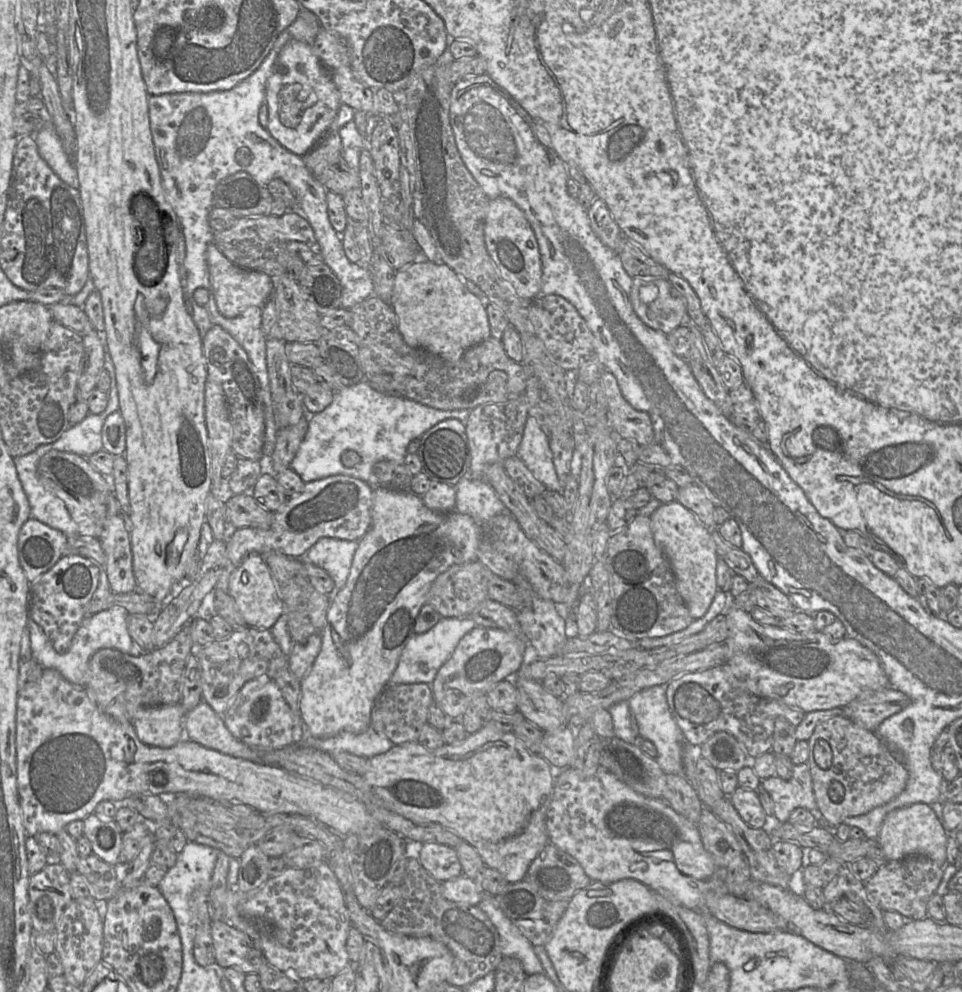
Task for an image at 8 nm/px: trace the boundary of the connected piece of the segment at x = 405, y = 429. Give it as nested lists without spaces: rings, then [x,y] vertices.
[[[367,381],[342,387],[334,393],[332,403],[323,411],[309,416],[307,433],[291,462],[291,468],[304,483],[333,475],[346,475],[360,479],[371,487],[379,485],[373,466],[381,460],[403,463],[407,447],[414,439],[419,439],[426,431],[445,419],[458,419],[465,424],[471,410],[439,410],[423,405],[399,395],[391,395],[375,390]]]

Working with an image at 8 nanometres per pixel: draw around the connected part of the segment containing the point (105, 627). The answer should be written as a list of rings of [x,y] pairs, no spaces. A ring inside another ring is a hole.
[[[112,606],[96,614],[86,616],[73,636],[71,645],[65,653],[58,653],[52,646],[42,628],[28,618],[27,628],[30,636],[32,659],[35,659],[43,668],[57,670],[70,683],[84,687],[90,657],[101,648],[114,648],[123,653],[139,656],[142,648],[131,638],[127,629],[129,613],[120,606]]]

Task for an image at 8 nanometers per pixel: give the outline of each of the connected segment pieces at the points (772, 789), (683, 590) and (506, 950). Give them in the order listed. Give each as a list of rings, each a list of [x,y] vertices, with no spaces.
[[[806,762],[800,765],[794,765],[793,775],[789,780],[783,780],[777,775],[761,781],[761,787],[771,796],[774,802],[773,821],[776,823],[785,823],[788,821],[791,813],[796,808],[805,808],[811,812],[817,813],[817,802],[812,787],[812,778],[809,764]]]
[[[678,501],[662,503],[650,516],[656,545],[667,558],[676,587],[691,617],[696,620],[708,611],[716,593],[718,555],[711,530],[699,522],[694,513]]]
[[[484,894],[477,906],[495,926],[499,934],[503,956],[518,959],[527,975],[544,973],[544,968],[534,951],[534,946],[506,916],[495,896]]]

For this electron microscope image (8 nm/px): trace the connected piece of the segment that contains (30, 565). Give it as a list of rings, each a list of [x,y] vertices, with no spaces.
[[[29,518],[18,535],[18,557],[26,579],[35,582],[63,556],[69,538],[61,531]]]

